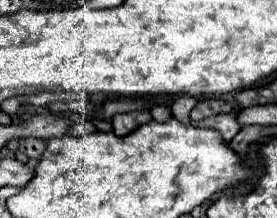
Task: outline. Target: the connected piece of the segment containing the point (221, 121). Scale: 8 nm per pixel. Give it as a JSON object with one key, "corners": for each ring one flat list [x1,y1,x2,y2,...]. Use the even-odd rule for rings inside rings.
{"corners":[[224,113,224,115,216,115,216,117,208,117,198,125,208,125,214,127,222,133,224,141,232,141,232,137,240,131,240,123,236,121,236,117,232,113]]}

